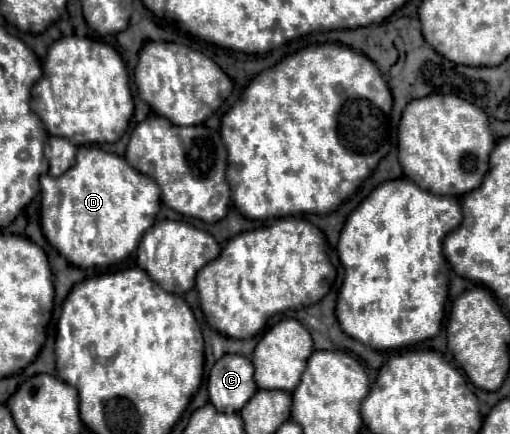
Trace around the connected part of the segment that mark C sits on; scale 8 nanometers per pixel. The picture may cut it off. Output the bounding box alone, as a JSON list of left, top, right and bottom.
[207,355,257,413]

